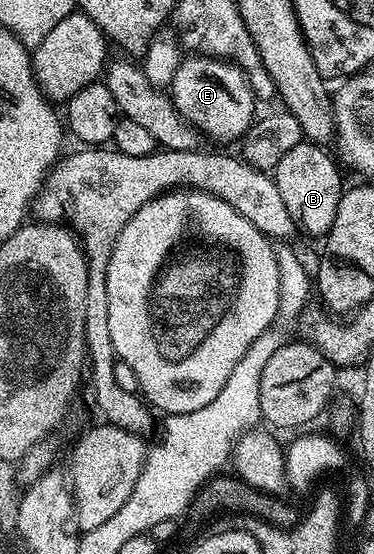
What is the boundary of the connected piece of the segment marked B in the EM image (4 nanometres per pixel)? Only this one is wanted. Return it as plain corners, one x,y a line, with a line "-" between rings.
304,142
287,151
285,158
281,158
273,169
275,185
277,190
281,190
285,210
289,210
295,220
296,229
319,238
326,237
327,231
333,226
333,218
337,218
337,202
341,202
345,191
345,183
339,177
340,165
336,157
331,157
327,151
326,147

